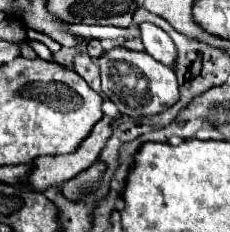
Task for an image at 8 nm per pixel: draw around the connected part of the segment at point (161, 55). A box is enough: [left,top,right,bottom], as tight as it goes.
[140,22,178,70]

